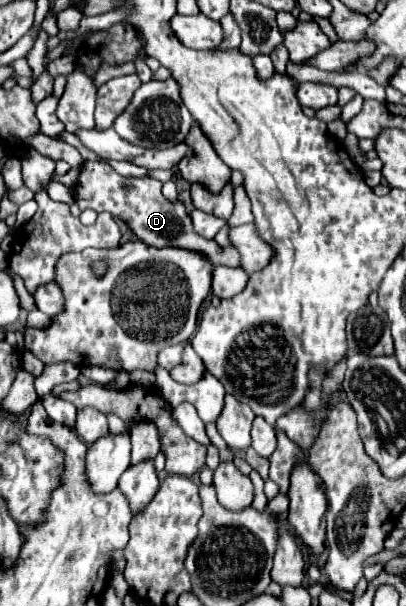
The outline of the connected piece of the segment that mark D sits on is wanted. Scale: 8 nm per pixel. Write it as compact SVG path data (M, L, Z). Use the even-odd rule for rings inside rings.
M83 162L81 164L81 174L79 180L73 188L77 206L81 210L93 208L95 212L109 212L113 218L123 220L131 232L143 240L149 246L155 248L165 248L165 246L175 246L175 248L185 248L203 254L213 266L223 264L223 266L239 266L239 254L233 250L233 246L221 248L215 240L205 240L193 230L191 216L185 210L185 204L181 200L167 200L161 194L161 182L153 178L125 178L117 174L109 164L101 162ZM123 186L131 186L131 190L125 190Z

